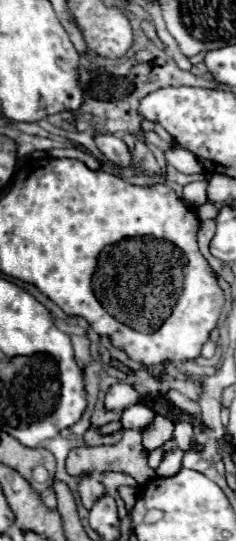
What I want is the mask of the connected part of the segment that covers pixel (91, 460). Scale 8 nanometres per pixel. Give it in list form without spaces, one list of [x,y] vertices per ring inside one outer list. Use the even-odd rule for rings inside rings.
[[[124,429],[124,435],[114,445],[100,445],[100,447],[78,447],[72,449],[66,461],[66,471],[74,477],[92,475],[92,473],[108,473],[108,471],[120,471],[128,473],[136,479],[136,483],[142,487],[146,481],[156,477],[156,471],[148,467],[148,453],[142,449],[142,435],[136,429]]]

